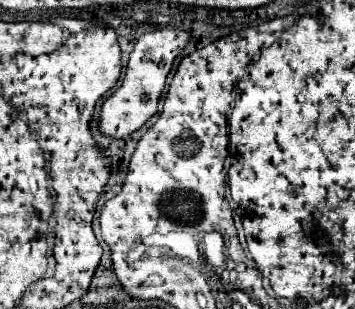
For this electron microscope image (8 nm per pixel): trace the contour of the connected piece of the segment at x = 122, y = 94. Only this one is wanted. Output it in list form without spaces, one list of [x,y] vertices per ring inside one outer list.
[[[162,28],[154,30],[150,34],[140,36],[140,40],[134,46],[134,52],[130,54],[130,62],[122,80],[122,86],[118,92],[114,92],[104,104],[102,104],[102,116],[100,116],[100,130],[108,136],[128,136],[142,128],[156,112],[158,112],[158,100],[166,82],[166,76],[172,68],[174,58],[190,44],[192,32],[178,30],[178,28]]]

